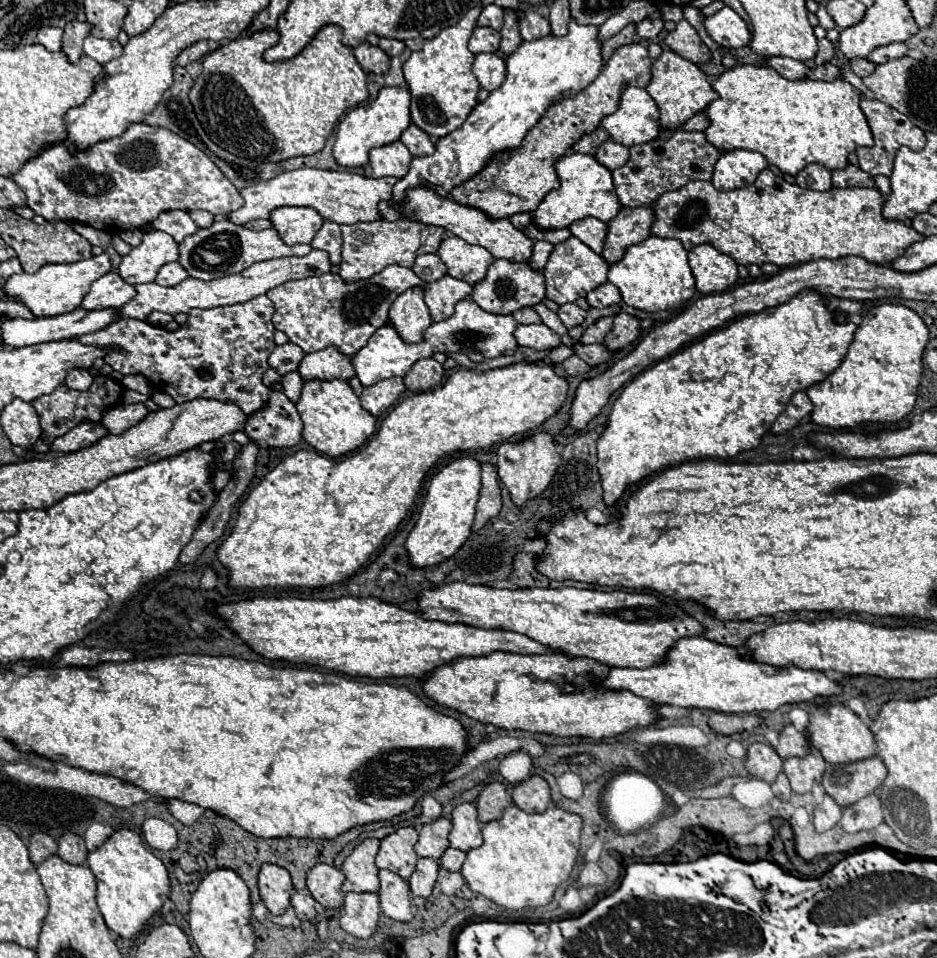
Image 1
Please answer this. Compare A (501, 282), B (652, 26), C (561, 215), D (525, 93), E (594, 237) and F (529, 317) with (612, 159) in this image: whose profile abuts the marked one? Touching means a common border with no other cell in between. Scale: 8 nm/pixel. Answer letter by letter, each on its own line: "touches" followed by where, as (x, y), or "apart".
A: apart
B: apart
C: touches (601, 164)
D: apart
E: apart
F: apart

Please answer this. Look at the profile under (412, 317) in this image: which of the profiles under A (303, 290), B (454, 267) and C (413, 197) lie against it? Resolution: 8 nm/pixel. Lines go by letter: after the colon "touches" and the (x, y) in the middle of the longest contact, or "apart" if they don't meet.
A: touches (398, 295)
B: apart
C: apart

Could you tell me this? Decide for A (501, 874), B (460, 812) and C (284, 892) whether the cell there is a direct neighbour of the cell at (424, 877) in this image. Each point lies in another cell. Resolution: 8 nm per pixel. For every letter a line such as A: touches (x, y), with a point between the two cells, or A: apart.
A: apart
B: apart
C: apart

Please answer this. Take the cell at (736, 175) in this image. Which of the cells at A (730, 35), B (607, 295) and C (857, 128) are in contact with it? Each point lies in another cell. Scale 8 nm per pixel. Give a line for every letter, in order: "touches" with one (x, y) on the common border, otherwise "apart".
A: apart
B: apart
C: touches (749, 150)

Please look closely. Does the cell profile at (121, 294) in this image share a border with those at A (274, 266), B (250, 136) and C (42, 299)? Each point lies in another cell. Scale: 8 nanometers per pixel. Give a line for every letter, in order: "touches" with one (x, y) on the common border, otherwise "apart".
A: touches (129, 299)
B: apart
C: touches (92, 284)

